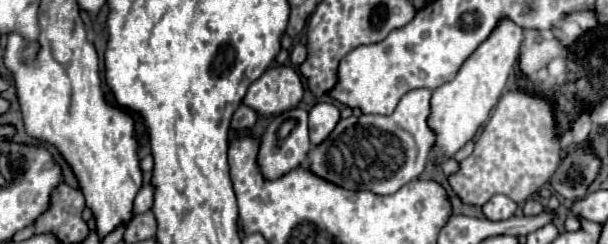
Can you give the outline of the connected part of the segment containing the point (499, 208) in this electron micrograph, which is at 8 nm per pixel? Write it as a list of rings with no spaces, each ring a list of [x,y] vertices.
[[[494,195],[494,197],[482,207],[484,215],[486,215],[488,219],[492,219],[492,221],[510,219],[510,217],[516,213],[516,209],[518,209],[518,205],[516,205],[510,197],[506,197],[506,195]]]

